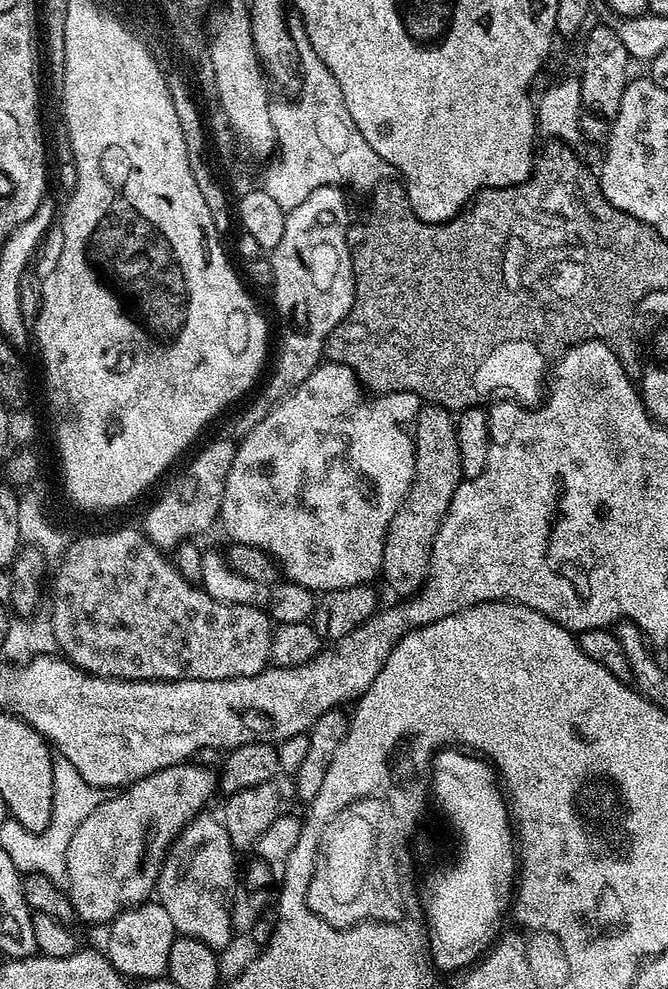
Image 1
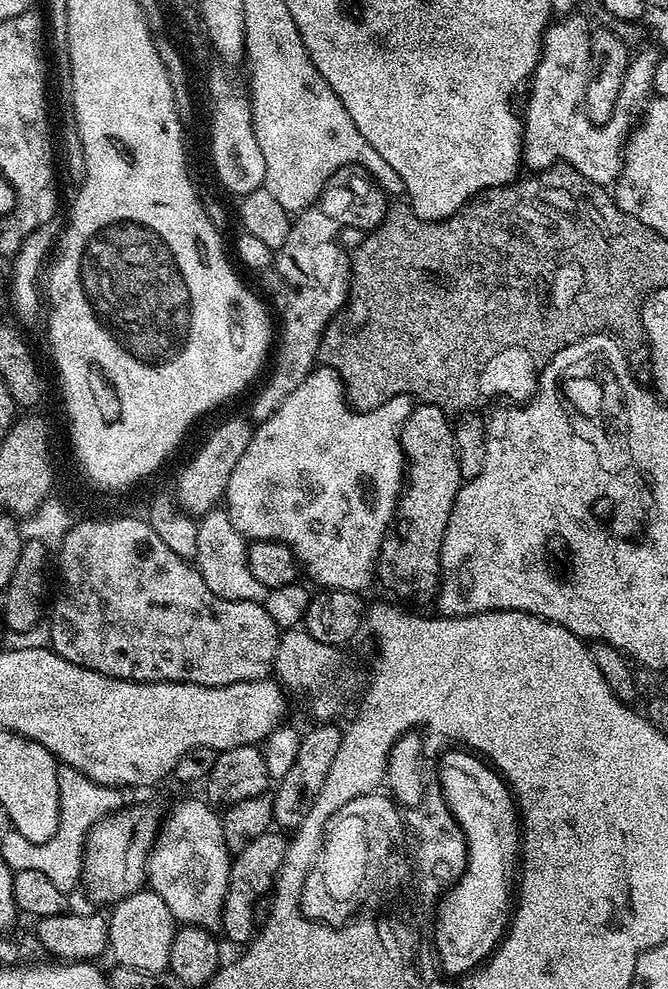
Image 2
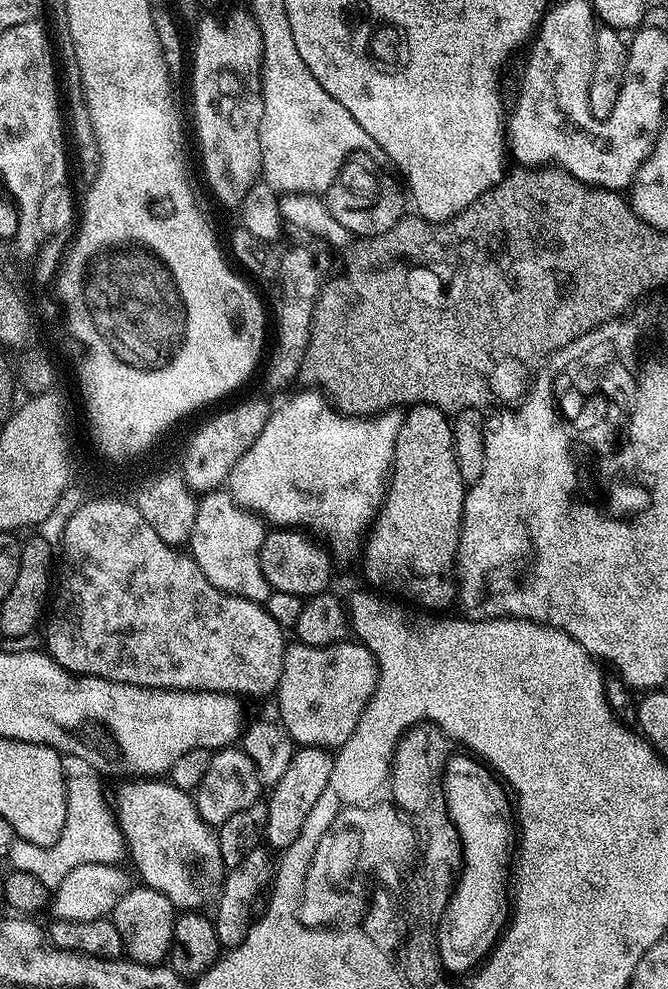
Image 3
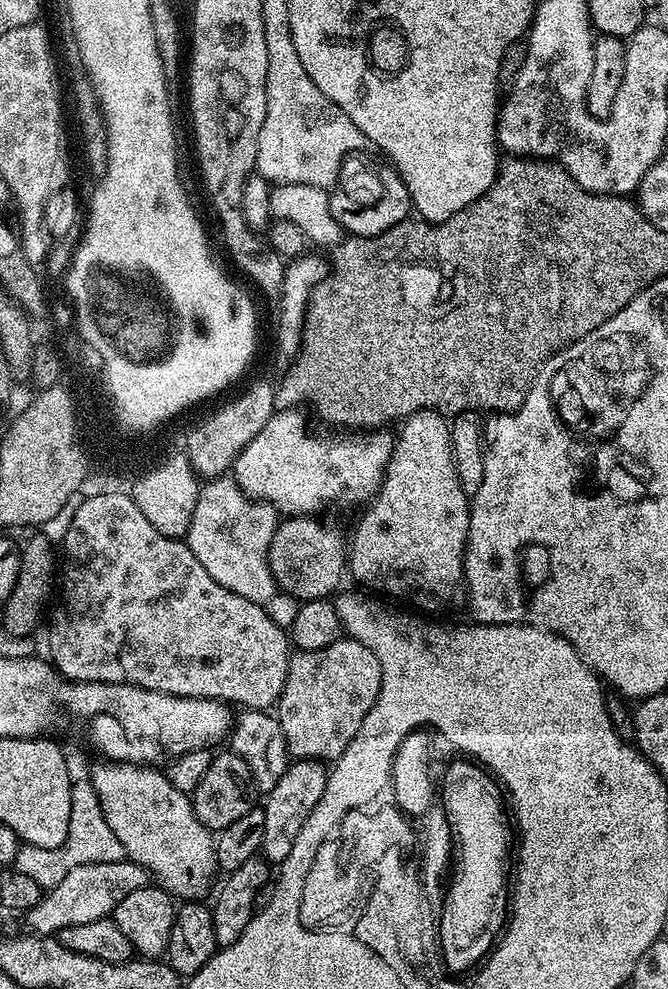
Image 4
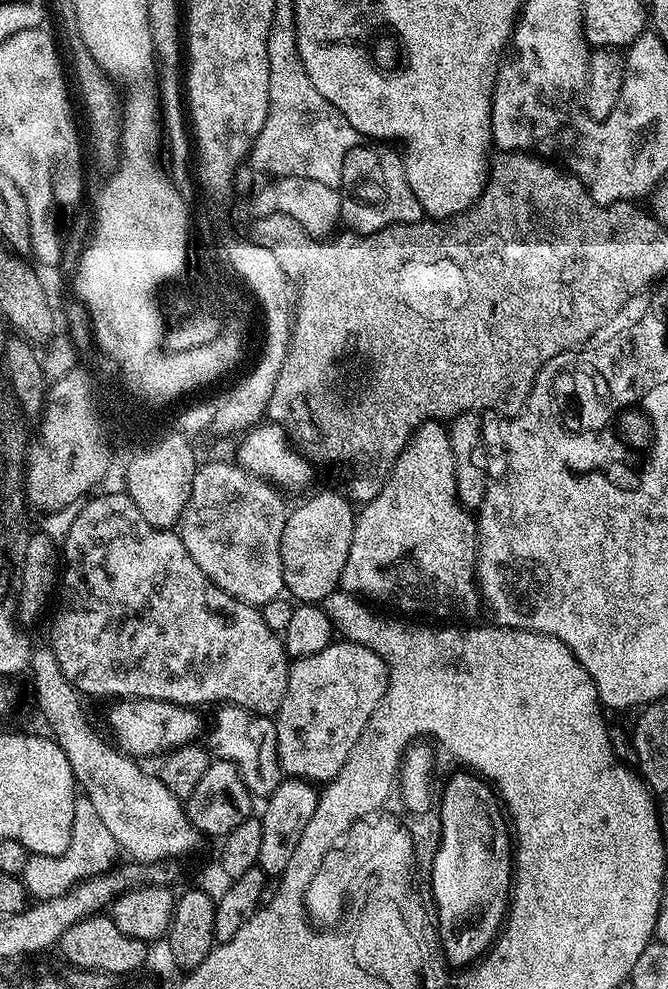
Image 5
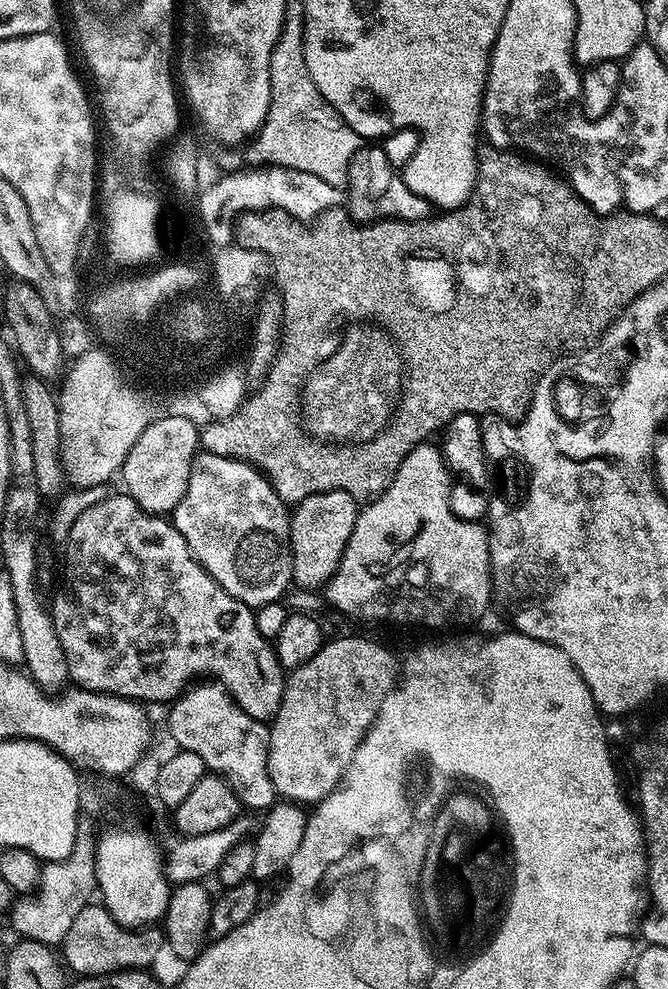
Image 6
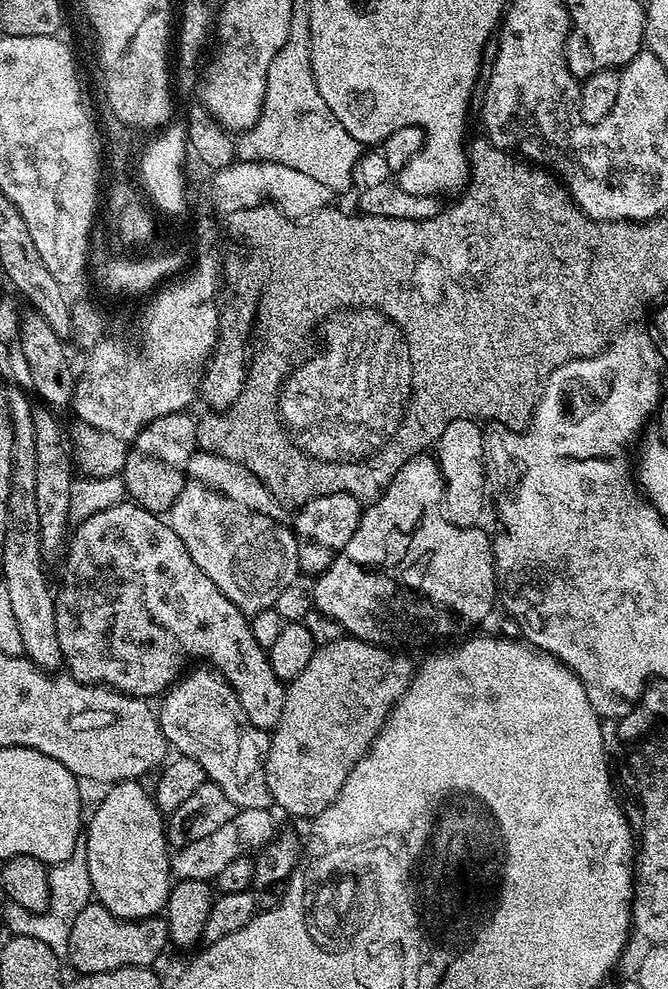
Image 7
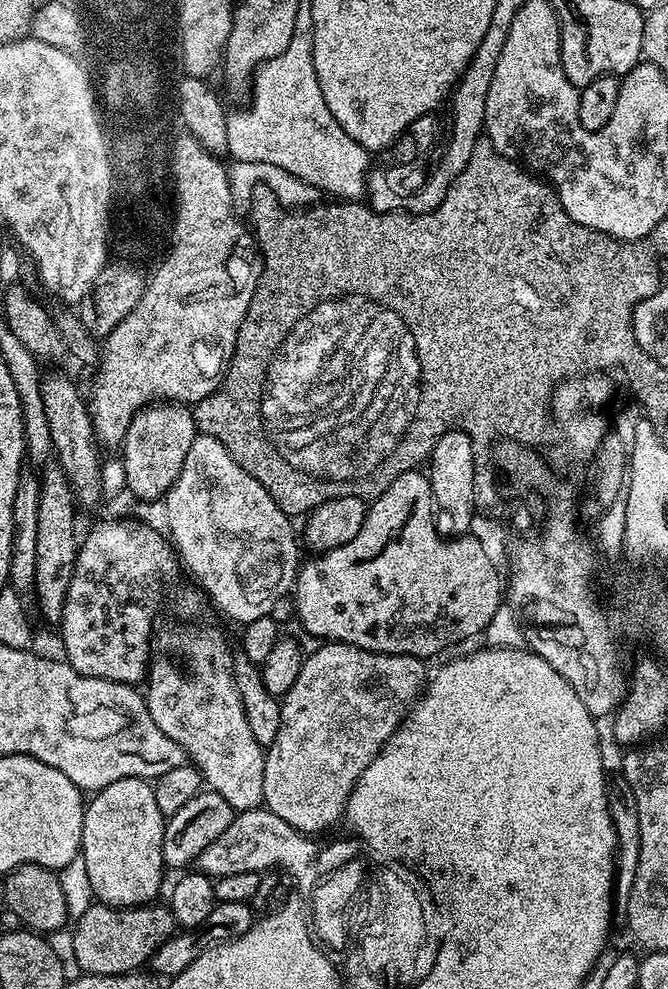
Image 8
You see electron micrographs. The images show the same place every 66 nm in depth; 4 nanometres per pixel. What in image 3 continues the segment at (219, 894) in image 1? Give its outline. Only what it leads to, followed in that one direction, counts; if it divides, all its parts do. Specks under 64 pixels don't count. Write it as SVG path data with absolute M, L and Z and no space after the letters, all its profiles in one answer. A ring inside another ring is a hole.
M136 778L124 782L120 788L120 797L115 797L114 808L118 813L120 831L124 834L124 843L130 853L130 860L136 863L145 885L170 898L177 910L204 910L207 904L217 899L220 886L224 883L226 869L222 862L222 850L217 829L200 817L191 792L178 790L164 778Z

